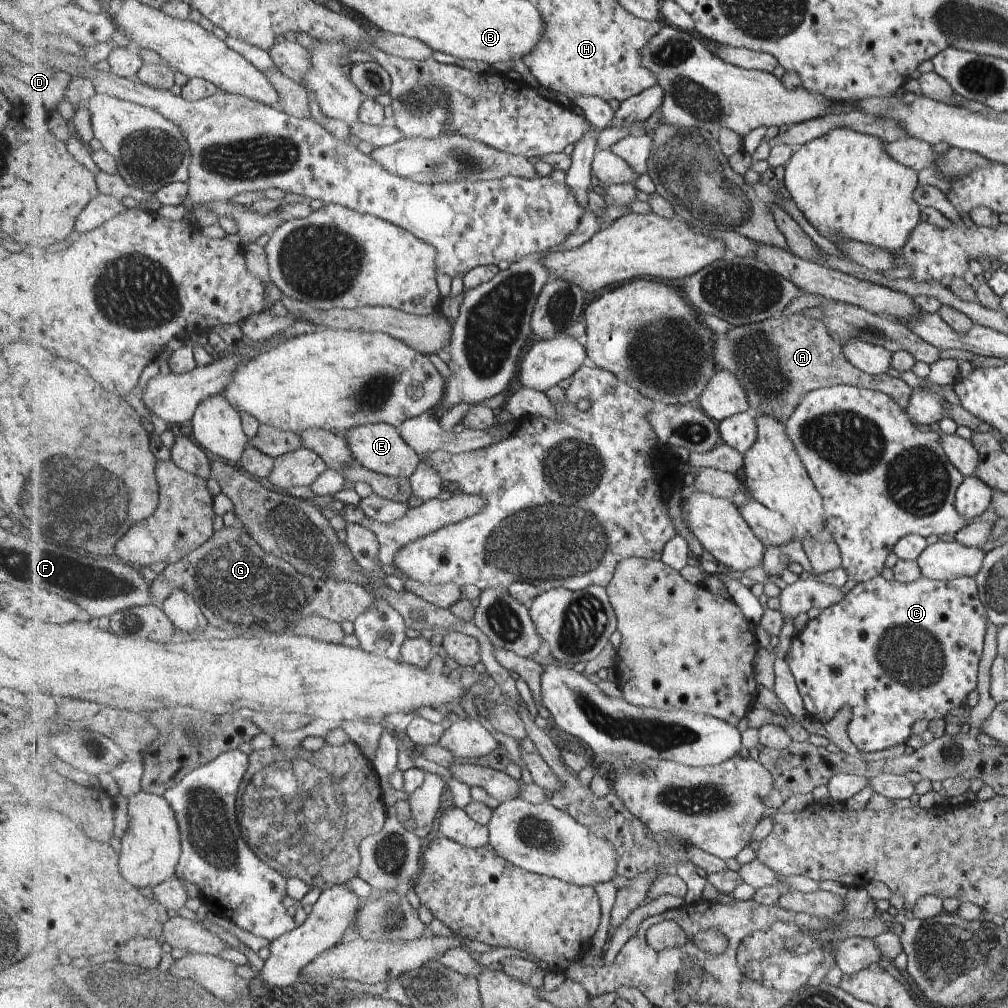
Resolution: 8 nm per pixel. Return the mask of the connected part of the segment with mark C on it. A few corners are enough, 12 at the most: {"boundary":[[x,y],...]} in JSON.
{"boundary":[[974,577],[855,585],[793,636],[808,716],[862,752],[961,706]]}

